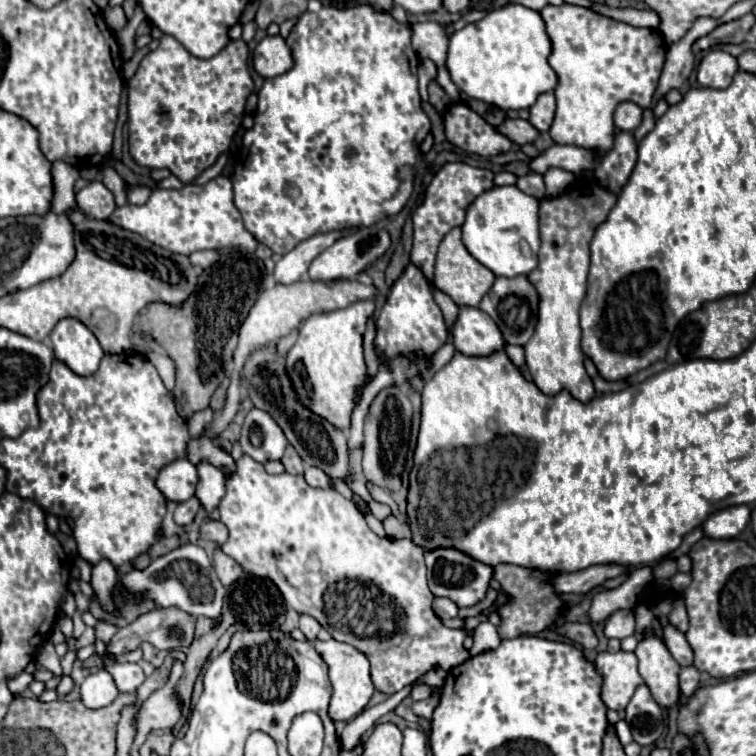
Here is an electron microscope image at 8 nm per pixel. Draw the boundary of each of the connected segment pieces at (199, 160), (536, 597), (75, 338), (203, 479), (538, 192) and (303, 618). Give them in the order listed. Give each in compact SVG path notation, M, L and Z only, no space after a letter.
M162 36L160 46L138 66L128 86L128 142L130 156L138 166L158 170L168 168L184 184L190 184L210 168L222 152L228 150L236 130L242 124L246 100L254 90L250 76L250 50L244 40L226 44L216 56L202 60L192 56L172 36Z
M500 564L498 568L494 568L494 578L500 580L504 592L508 594L508 604L504 608L500 608L502 624L498 626L498 632L500 632L502 640L516 638L520 634L538 634L538 632L550 628L550 624L554 624L556 618L560 616L564 602L554 592L554 588L550 588L550 584L546 584L546 576L542 572L518 568L512 564Z
M62 318L54 326L50 344L56 358L68 364L80 376L94 374L104 356L98 338L86 324L76 318Z
M200 462L200 464L196 464L196 468L198 468L196 496L202 500L202 506L210 512L220 504L222 492L226 492L226 488L224 488L226 476L220 468L212 466L210 462Z
M530 174L530 176L522 176L518 178L518 184L516 184L522 192L526 194L532 194L534 198L542 198L544 196L544 180L540 174Z
M300 614L300 630L308 636L308 640L316 640L316 634L322 626L318 624L318 620L314 620L308 614Z

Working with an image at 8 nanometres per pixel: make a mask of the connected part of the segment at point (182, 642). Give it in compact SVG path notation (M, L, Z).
M154 608L150 612L140 614L132 624L120 628L106 650L114 654L126 654L136 650L142 642L150 642L162 652L172 652L172 650L186 652L194 640L194 628L196 628L196 618L180 608Z

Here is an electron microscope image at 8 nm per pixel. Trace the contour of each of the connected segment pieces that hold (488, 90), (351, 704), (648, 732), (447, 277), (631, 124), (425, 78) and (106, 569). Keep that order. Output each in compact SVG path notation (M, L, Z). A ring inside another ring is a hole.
M514 4L492 10L478 22L454 32L448 46L446 70L452 82L470 98L494 104L502 110L530 108L538 94L550 92L558 84L556 72L548 64L550 38L538 12Z
M330 638L326 642L316 640L314 648L322 656L322 660L326 660L326 664L330 666L330 682L334 688L334 694L330 700L330 718L348 722L350 718L358 716L368 706L370 696L374 694L374 684L370 680L370 664L360 650L356 650L354 646L350 646L346 642L338 642L334 638Z
M646 684L634 692L630 704L626 706L626 722L632 728L634 740L642 746L656 742L656 738L662 734L662 708L656 704Z
M460 228L450 230L444 240L440 242L438 248L438 256L436 256L436 266L434 266L434 286L448 294L458 306L478 306L482 296L492 288L494 284L494 274L478 264L478 260L474 260L474 256L470 256L470 252L466 250L466 246L462 244L462 236L460 236Z
M622 102L614 110L614 126L618 130L632 132L640 126L640 122L642 122L642 108L638 108L634 102Z
M422 60L420 62L420 68L418 68L418 90L420 90L420 96L422 100L428 100L428 92L426 92L426 86L430 80L436 78L436 64L432 60Z
M102 558L100 562L96 562L92 568L92 588L94 592L98 594L102 606L106 612L110 614L118 614L118 608L116 608L116 602L114 602L114 586L116 586L116 578L118 578L118 572L116 568L112 566L110 560Z

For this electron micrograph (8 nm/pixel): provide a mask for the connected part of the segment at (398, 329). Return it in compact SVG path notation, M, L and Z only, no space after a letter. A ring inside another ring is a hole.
M412 262L404 268L400 278L394 282L390 296L376 320L376 350L398 356L400 352L420 352L424 356L432 356L448 338L442 312L432 296L432 284L426 280L424 272Z

